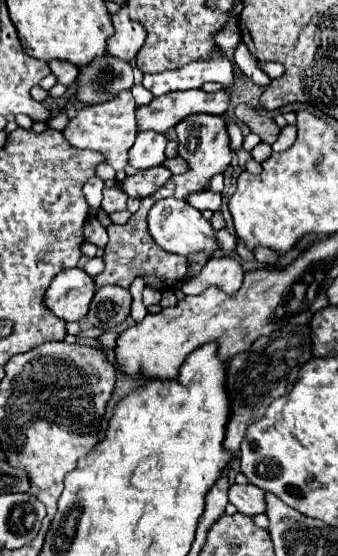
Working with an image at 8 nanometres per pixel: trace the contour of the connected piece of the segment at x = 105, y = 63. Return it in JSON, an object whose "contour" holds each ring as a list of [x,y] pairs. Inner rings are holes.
{"contour":[[[110,54],[96,56],[92,62],[80,66],[76,86],[76,98],[86,106],[114,100],[122,90],[134,86],[132,66]]]}

